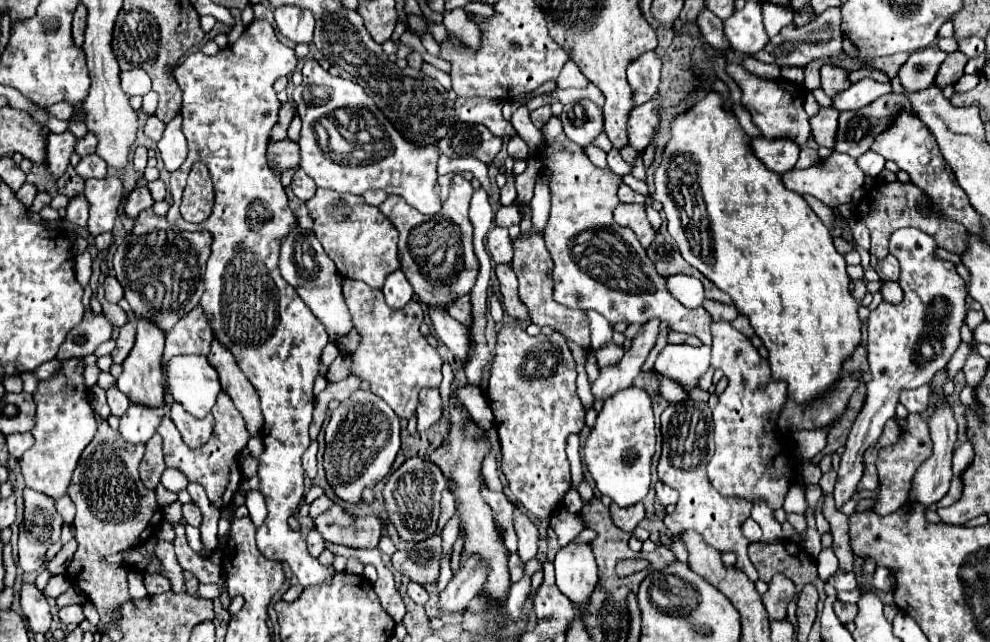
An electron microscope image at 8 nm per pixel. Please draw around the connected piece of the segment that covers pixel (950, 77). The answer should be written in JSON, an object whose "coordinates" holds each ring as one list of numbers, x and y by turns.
{"coordinates":[[951,52,951,54,945,58,943,66,939,68,935,82,937,82,941,88,943,88,945,84,955,84,955,82,963,76,963,68,965,68,967,60,969,60,969,58,967,58,963,52]]}

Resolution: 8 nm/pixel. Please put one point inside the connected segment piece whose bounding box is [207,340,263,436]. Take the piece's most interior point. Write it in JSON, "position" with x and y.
{"position":[233,381]}

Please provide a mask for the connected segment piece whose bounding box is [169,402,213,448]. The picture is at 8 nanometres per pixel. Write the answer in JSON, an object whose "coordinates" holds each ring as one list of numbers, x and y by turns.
{"coordinates":[[173,402,171,410,169,410,169,416,171,420,175,422,177,430,181,432,181,436,185,438,185,444,189,448,199,448,209,436,211,436,211,430,213,430,213,420,211,416,205,416,205,418,195,418,191,414,187,414,177,402]]}

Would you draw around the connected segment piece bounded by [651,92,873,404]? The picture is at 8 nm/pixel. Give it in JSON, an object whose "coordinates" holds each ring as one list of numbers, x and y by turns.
{"coordinates":[[709,92,703,100,695,102,687,112,681,112,675,116,675,120,671,122,671,140,665,146,665,152,661,156,659,166,655,168,655,192,651,194,651,200,659,202,663,206,665,218,667,218,667,228,669,234,673,236,673,240,677,242,681,256,693,266,697,268,703,276,707,276,717,288,721,288,723,292,727,292,735,306,739,308,741,314,745,314,751,320,751,326,755,330,755,334,763,340,765,348,769,350,769,364,773,370,773,378,785,380,789,384,789,396,801,404,811,402,813,398,821,396,833,382,837,382,837,378,841,376,841,364,847,356,851,356,851,352,855,350,855,346,861,342,861,322,857,316,859,306,869,306,872,302,873,295,866,293,865,298,861,302,855,302,851,298,851,290,849,290,849,276,845,272,845,260,843,256,835,250,833,246,833,236,831,232,823,226,823,222,817,218,817,214,809,208,809,204,805,202,803,196,791,192,785,188,783,180,779,174,767,170,767,166,763,166,763,162,755,156,753,148,751,148,751,138,743,132,743,128,739,126,739,120,733,112,725,110,723,104,723,96,717,92]]}

